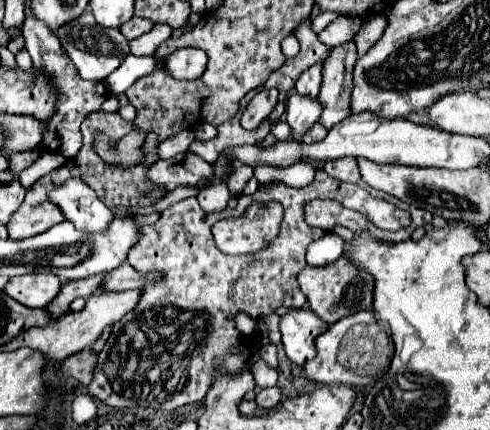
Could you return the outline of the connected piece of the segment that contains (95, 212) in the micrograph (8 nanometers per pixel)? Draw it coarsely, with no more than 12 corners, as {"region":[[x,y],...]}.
{"region":[[81,178],[49,192],[75,228],[101,232],[113,212]]}

